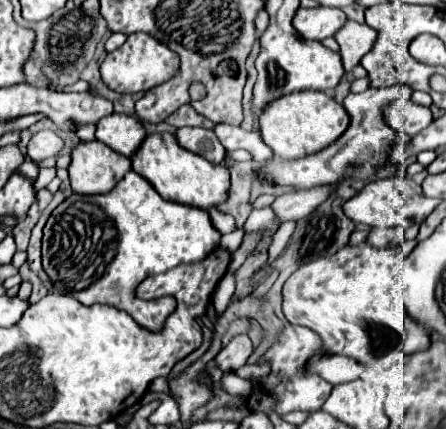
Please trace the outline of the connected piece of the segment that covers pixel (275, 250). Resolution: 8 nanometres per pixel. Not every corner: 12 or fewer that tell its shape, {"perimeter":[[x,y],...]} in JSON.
{"perimeter":[[294,221],[283,223],[272,237],[266,268],[285,249],[295,230]]}

